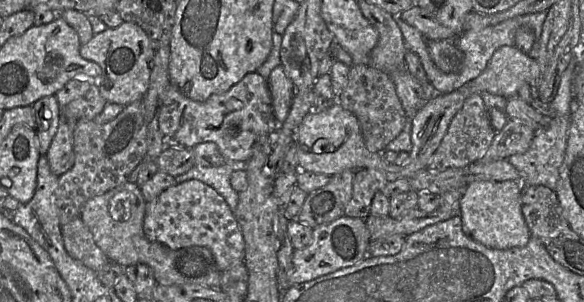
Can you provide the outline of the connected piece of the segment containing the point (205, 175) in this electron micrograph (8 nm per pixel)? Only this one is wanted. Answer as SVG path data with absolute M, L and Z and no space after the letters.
M226 161L218 167L205 167L195 164L188 172L174 177L177 183L199 180L214 188L234 212L239 203L239 193L230 184L230 176L236 170L247 171L247 161Z

